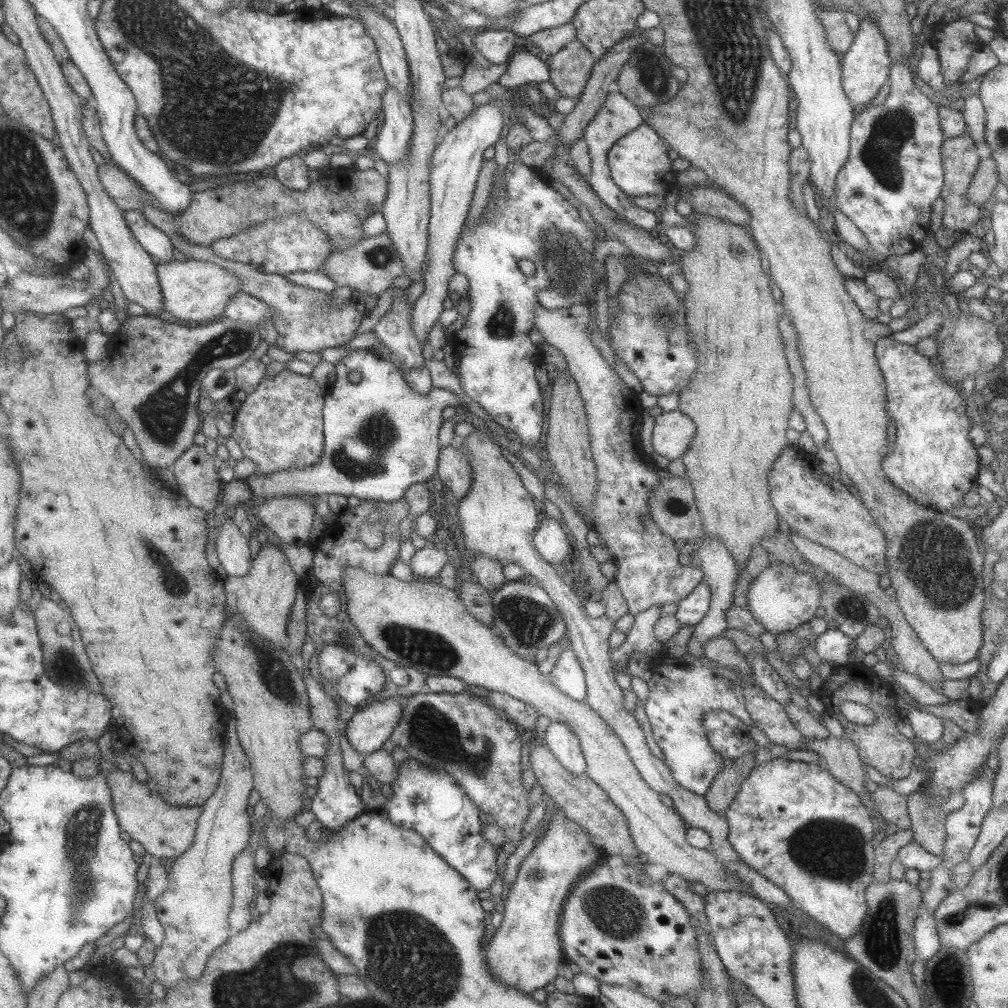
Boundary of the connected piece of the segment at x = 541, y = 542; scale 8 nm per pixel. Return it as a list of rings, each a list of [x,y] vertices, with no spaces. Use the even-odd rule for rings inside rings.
[[[541,513],[541,517],[539,518],[539,526],[536,528],[532,541],[539,556],[549,564],[557,564],[557,562],[562,564],[567,559],[571,550],[570,537],[563,525],[549,515],[543,513]]]

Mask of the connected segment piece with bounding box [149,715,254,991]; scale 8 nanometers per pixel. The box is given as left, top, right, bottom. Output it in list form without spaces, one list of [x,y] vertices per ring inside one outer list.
[[[231,715],[226,720],[224,733],[224,753],[217,788],[202,805],[192,845],[165,868],[167,886],[155,899],[154,910],[160,925],[163,926],[164,939],[157,947],[149,967],[152,969],[154,980],[159,980],[165,991],[175,988],[179,982],[197,980],[203,974],[205,963],[210,960],[215,948],[225,944],[230,935],[234,933],[228,923],[229,911],[233,902],[231,862],[247,846],[247,840],[253,830],[253,819],[247,816],[246,810],[247,796],[254,786],[250,762],[241,749],[236,736],[236,721]]]

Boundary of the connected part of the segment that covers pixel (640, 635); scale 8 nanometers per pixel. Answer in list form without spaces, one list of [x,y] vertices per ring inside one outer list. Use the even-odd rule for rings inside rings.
[[[661,604],[651,606],[651,608],[643,610],[643,612],[632,614],[634,621],[625,636],[624,642],[609,652],[612,671],[617,667],[628,674],[626,663],[635,653],[644,652],[653,655],[661,649],[662,645],[655,640],[655,634],[653,634],[653,625],[660,616],[661,606]],[[615,664],[617,666],[613,666]]]

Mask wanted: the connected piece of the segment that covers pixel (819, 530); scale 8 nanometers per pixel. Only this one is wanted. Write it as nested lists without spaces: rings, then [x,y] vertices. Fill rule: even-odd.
[[[788,444],[773,460],[767,483],[771,504],[793,532],[837,552],[867,572],[876,573],[878,578],[885,572],[886,542],[881,528],[848,486],[822,472],[813,454]]]

